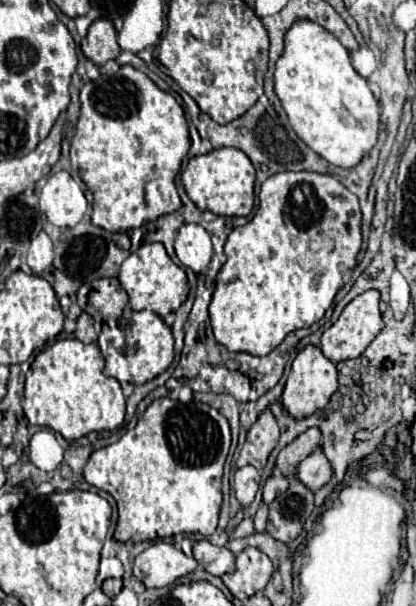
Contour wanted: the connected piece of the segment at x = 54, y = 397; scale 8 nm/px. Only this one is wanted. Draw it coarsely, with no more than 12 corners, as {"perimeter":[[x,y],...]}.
{"perimeter":[[55,341],[21,407],[65,441],[125,419],[97,345]]}

